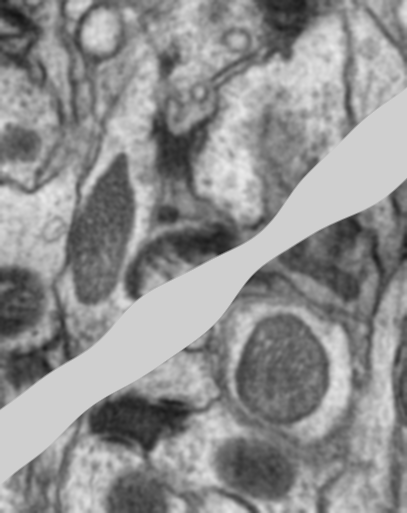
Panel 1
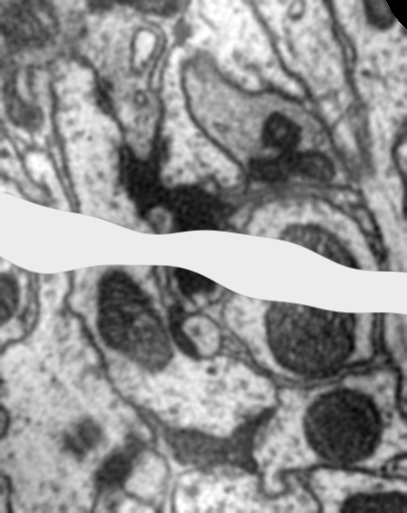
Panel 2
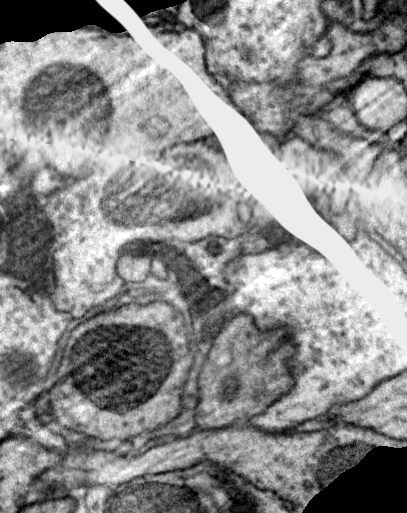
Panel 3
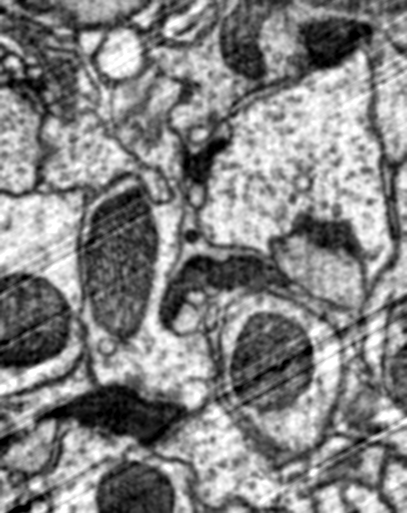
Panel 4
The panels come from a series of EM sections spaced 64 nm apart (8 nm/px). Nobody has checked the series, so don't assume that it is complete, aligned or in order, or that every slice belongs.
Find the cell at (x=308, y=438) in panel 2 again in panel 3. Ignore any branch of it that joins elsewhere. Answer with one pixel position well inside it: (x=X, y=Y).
(x=14, y=341)

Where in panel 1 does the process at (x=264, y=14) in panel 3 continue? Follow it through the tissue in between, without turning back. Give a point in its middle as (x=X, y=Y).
(x=0, y=124)

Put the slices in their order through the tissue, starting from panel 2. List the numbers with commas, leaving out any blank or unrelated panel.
2, 1, 3, 4

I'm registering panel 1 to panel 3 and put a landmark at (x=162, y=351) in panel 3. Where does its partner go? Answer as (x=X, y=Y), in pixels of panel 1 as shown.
(x=279, y=326)

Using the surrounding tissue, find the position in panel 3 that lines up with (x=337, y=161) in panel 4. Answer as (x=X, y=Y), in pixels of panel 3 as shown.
(x=339, y=360)

